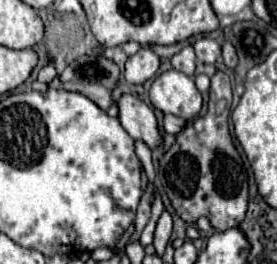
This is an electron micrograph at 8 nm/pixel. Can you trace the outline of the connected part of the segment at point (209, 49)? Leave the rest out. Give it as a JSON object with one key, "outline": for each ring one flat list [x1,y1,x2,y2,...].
{"outline":[[198,38,194,42,194,50,196,50,196,58,202,62,202,64,214,64,216,58,220,56,220,44,212,38]]}

